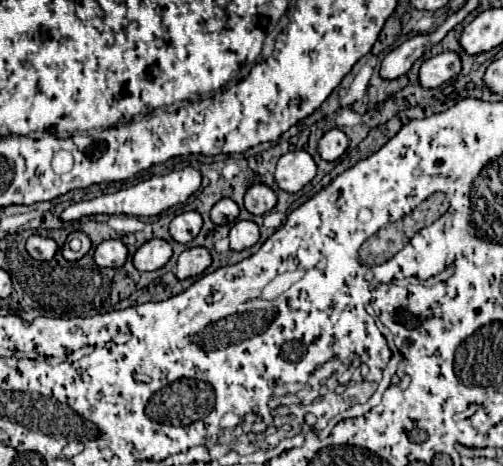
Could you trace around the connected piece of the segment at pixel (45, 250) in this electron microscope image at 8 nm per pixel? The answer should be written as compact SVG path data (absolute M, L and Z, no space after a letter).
M30 236L26 242L26 250L32 258L36 260L52 260L56 254L56 242L52 238L44 238L44 236Z

